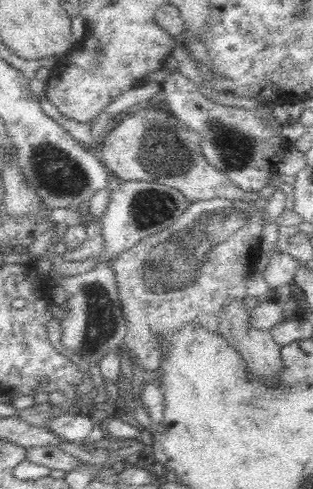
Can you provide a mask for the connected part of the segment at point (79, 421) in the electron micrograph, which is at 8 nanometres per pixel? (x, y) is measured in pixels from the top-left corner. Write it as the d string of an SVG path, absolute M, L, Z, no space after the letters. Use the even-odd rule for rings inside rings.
M88 411L70 412L51 420L47 428L69 443L82 443L85 438L97 429L96 422L89 416Z

